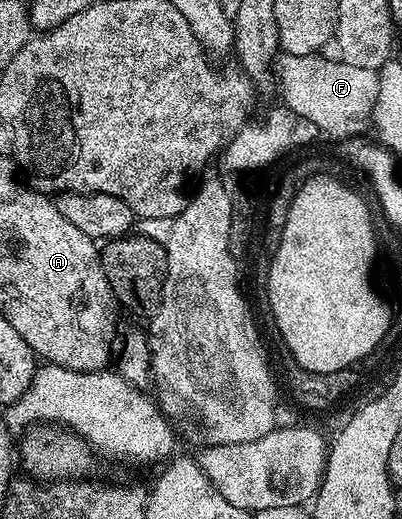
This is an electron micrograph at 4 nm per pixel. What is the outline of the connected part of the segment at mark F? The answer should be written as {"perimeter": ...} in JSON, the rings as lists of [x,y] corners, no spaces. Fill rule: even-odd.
{"perimeter":[[[277,51],[271,69],[278,73],[283,107],[316,124],[321,133],[343,140],[359,137],[371,127],[374,100],[377,99],[379,71],[346,64],[324,54],[295,56]]]}

